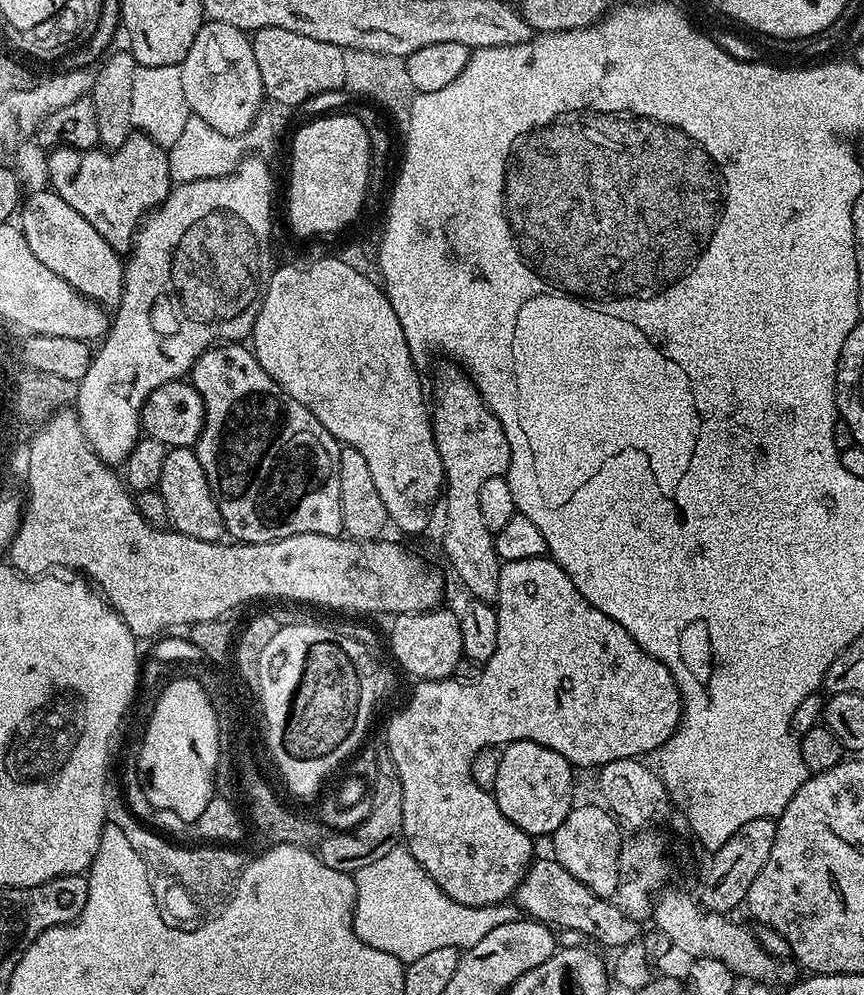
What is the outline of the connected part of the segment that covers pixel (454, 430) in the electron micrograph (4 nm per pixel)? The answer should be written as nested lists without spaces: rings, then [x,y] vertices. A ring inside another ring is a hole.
[[[444,368],[436,380],[436,405],[430,408],[432,433],[438,446],[438,458],[442,458],[444,467],[444,489],[442,492],[442,508],[444,504],[444,552],[448,555],[448,564],[456,571],[460,584],[473,600],[495,601],[498,594],[498,578],[502,563],[496,554],[494,534],[482,519],[482,510],[478,510],[478,494],[482,494],[482,485],[490,478],[507,477],[510,466],[510,446],[508,433],[504,431],[499,416],[493,414],[486,406],[482,393],[476,389],[472,377],[467,371],[456,368]]]

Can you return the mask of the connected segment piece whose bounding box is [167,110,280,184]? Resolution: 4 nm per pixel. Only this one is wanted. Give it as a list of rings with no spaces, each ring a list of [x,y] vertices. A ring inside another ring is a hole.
[[[262,110],[259,115],[256,116],[255,121],[251,124],[248,131],[240,137],[222,134],[218,130],[211,128],[206,122],[203,122],[202,118],[191,115],[186,120],[186,124],[184,125],[184,129],[181,135],[179,135],[178,140],[167,149],[168,169],[176,184],[189,184],[195,180],[218,180],[221,176],[226,176],[235,172],[236,165],[240,164],[248,155],[255,152],[263,152],[262,150],[272,149],[273,151],[277,145],[279,136],[278,122],[270,113],[268,113],[268,110]]]

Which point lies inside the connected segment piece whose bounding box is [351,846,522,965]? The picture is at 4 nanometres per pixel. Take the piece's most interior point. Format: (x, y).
(399, 909)

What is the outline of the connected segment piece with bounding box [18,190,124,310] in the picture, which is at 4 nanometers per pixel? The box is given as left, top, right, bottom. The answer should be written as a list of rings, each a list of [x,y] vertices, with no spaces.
[[[51,190],[36,192],[23,201],[18,212],[18,227],[23,232],[34,258],[42,266],[50,266],[58,278],[62,278],[75,292],[81,292],[105,309],[119,305],[124,289],[124,264],[109,244],[74,210],[58,193]]]

